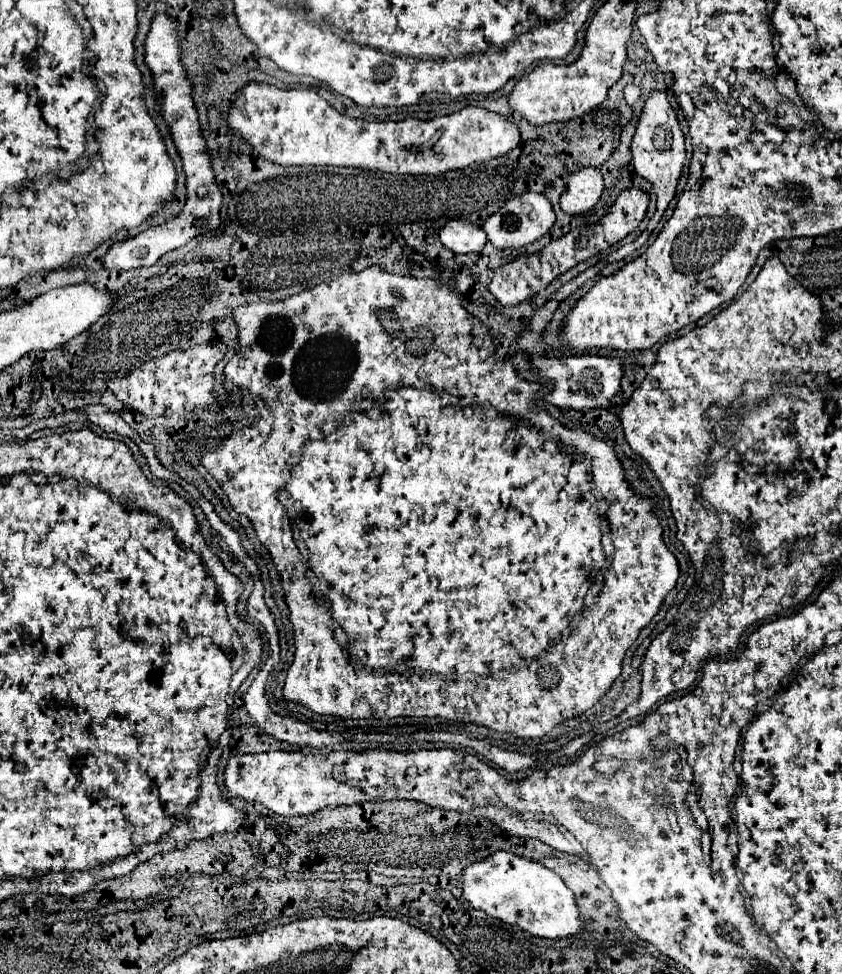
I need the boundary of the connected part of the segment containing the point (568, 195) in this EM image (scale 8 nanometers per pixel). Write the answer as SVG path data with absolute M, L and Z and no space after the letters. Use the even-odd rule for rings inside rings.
M582 168L566 176L566 190L560 196L560 208L566 214L584 214L596 206L604 190L598 168Z

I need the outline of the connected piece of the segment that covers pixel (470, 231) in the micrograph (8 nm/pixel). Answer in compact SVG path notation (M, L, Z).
M450 220L440 230L440 242L456 254L468 254L484 248L486 234L480 226L470 224L468 220Z

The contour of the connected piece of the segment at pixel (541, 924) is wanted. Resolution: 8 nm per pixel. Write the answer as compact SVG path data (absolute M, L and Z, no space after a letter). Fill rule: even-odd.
M494 852L480 862L468 864L462 870L462 898L470 902L472 908L506 924L520 926L540 938L566 938L580 932L584 926L580 922L574 893L562 882L562 878L540 862L512 852Z

